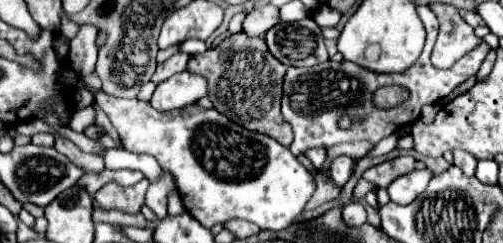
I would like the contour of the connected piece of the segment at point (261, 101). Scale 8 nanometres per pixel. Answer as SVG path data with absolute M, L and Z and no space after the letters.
M245 32L231 34L217 48L191 56L189 72L207 80L207 96L213 102L213 108L225 114L229 120L247 130L267 134L285 146L291 144L291 126L281 116L283 78L287 74L287 66L267 50L265 36L251 38Z

